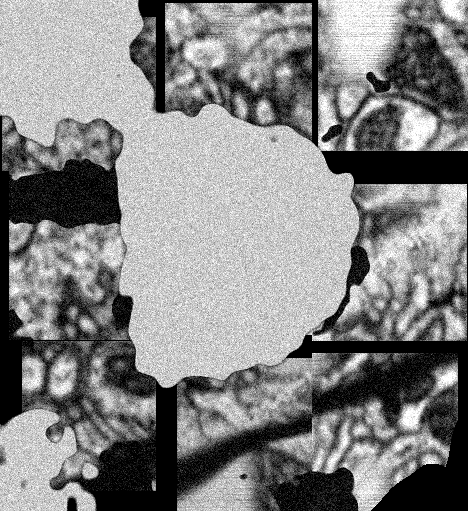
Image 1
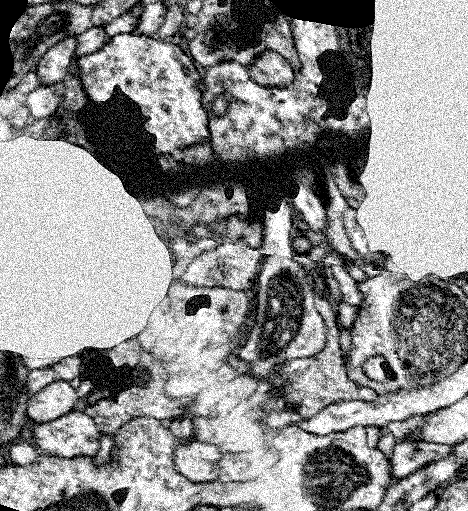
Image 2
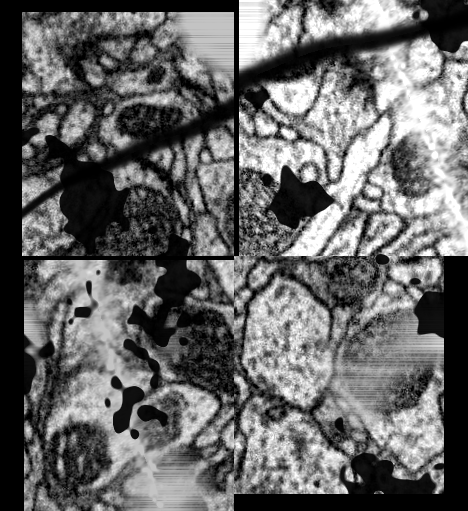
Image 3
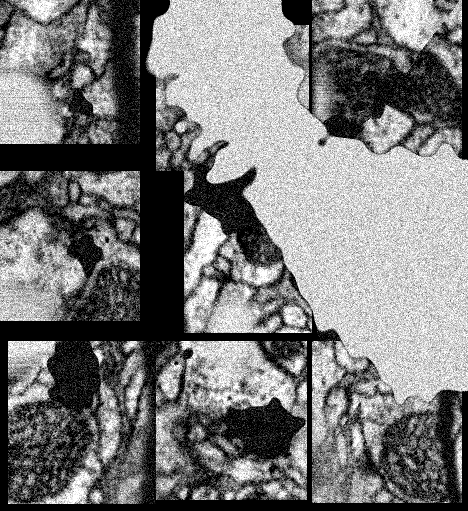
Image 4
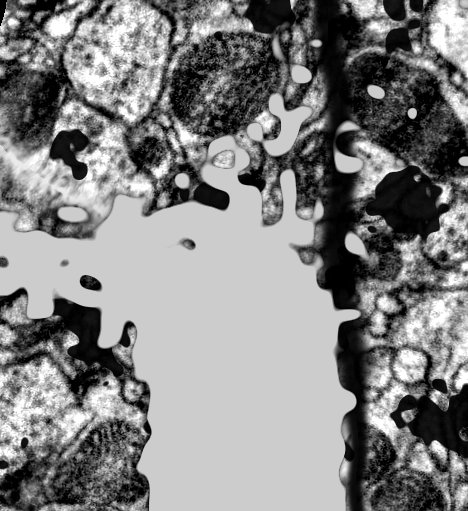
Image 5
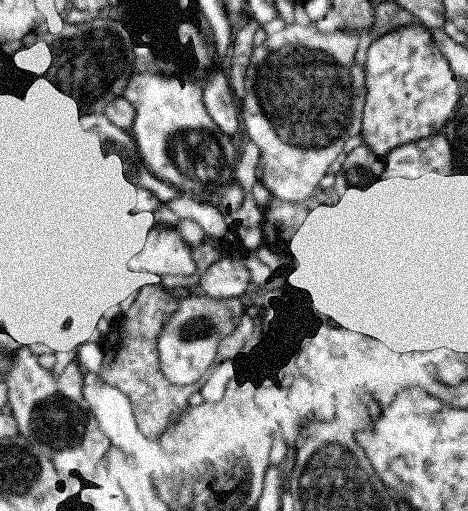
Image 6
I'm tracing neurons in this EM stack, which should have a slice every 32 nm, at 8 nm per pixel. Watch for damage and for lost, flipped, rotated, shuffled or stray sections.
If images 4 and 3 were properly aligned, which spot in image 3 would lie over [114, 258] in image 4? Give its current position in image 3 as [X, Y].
[133, 180]

